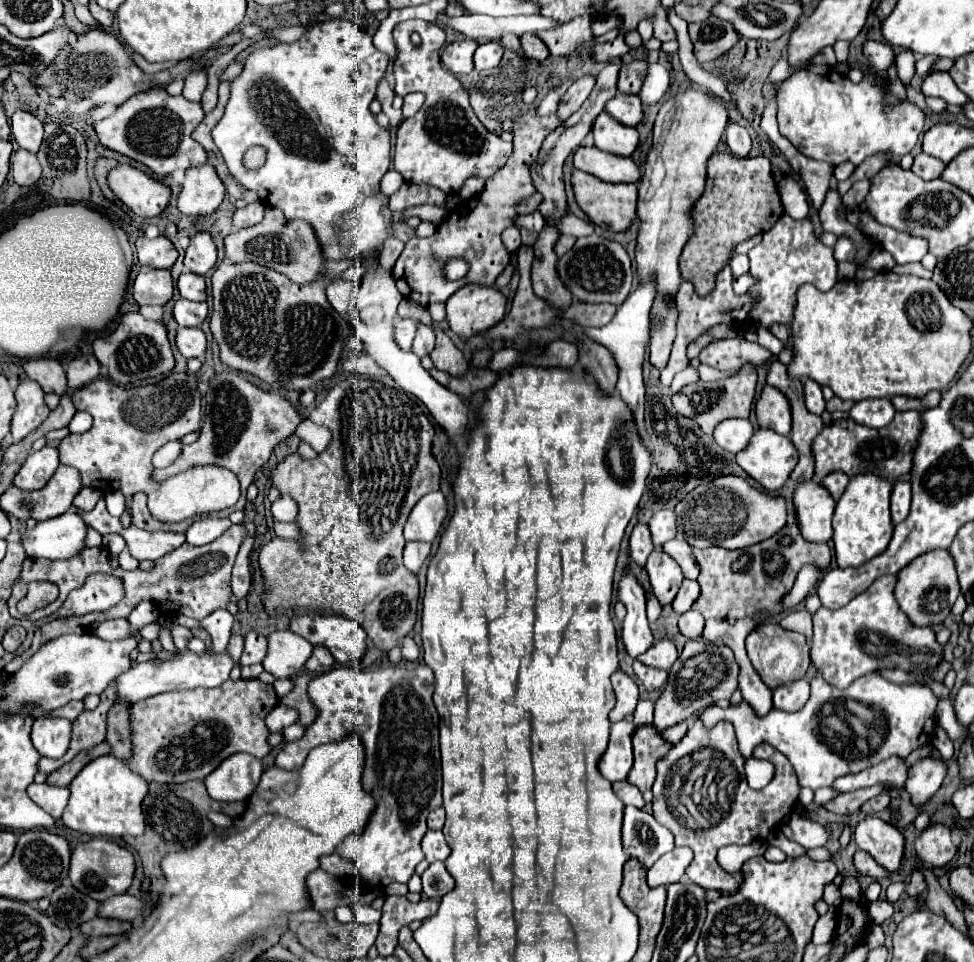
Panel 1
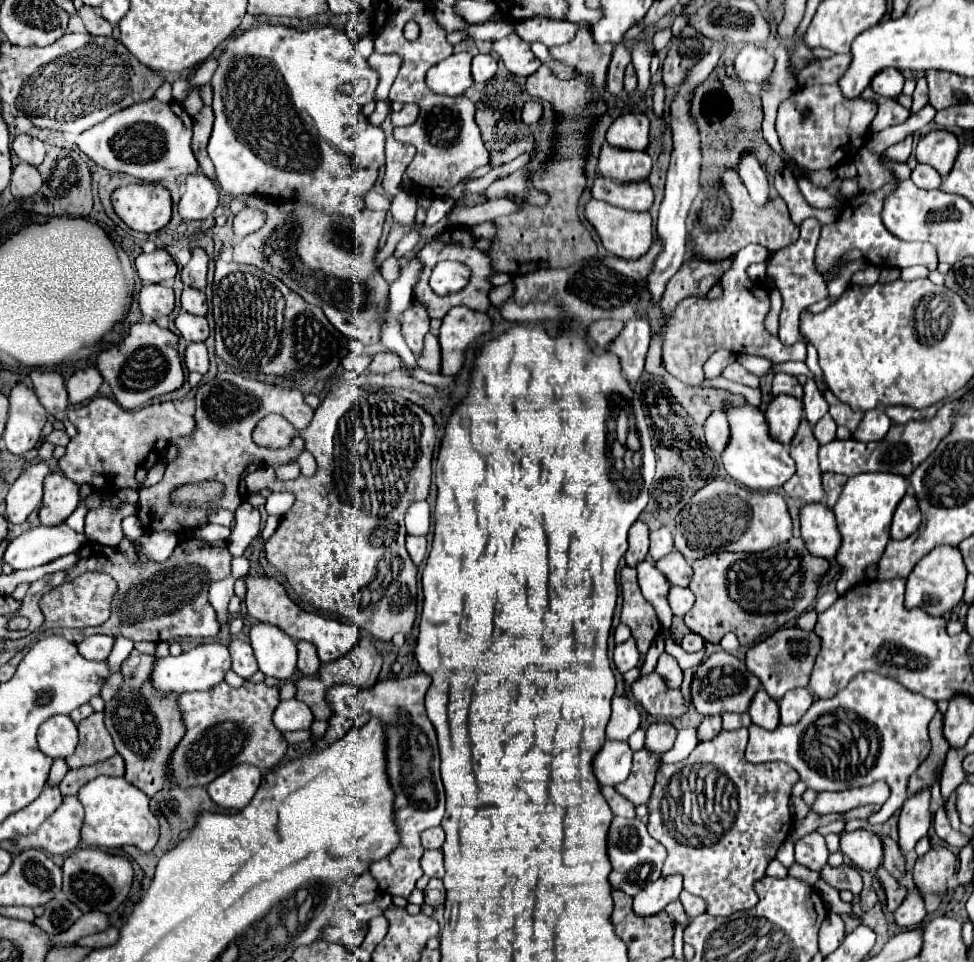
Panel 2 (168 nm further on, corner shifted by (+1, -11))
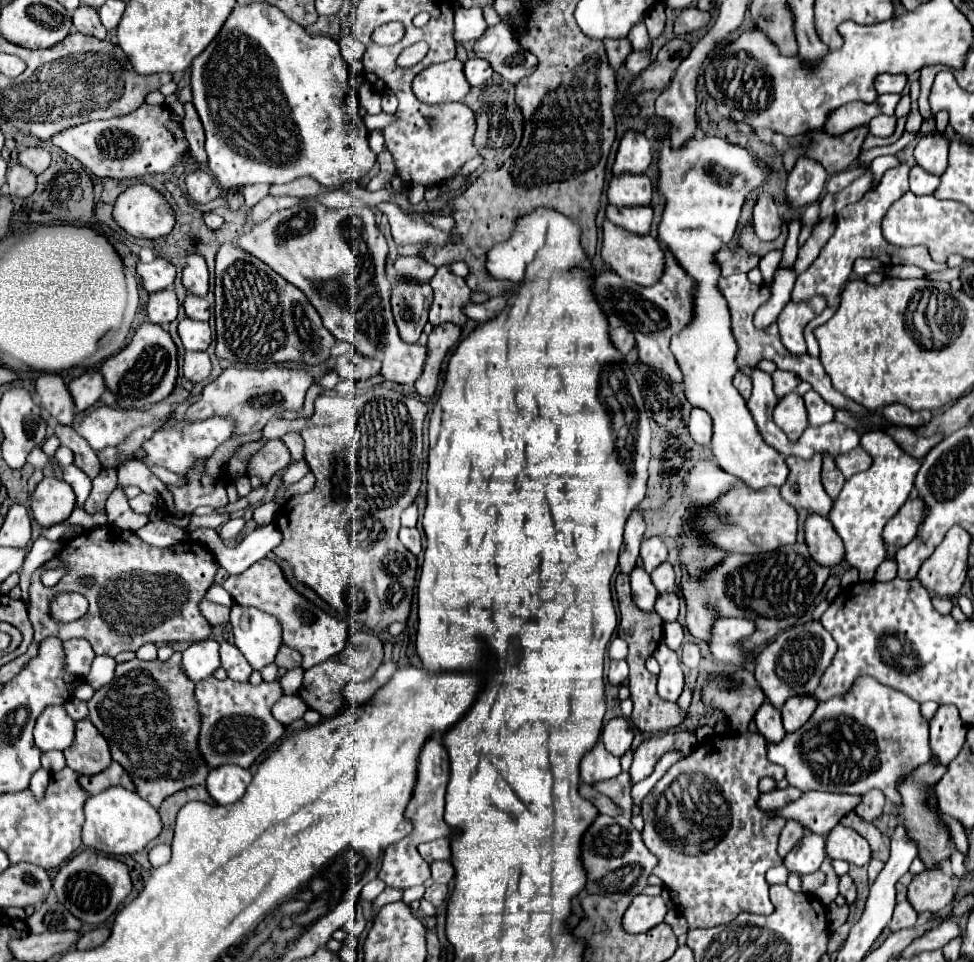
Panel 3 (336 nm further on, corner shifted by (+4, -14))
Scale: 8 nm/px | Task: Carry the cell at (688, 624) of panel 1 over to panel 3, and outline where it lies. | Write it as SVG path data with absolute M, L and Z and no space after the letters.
M687 642L687 644L683 644L683 664L687 666L687 668L697 668L699 666L699 646L695 644L695 642Z

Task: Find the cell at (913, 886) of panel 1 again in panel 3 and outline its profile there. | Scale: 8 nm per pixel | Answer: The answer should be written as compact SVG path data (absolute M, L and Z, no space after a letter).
M905 900L905 902L899 902L899 904L895 906L895 914L893 914L893 920L891 920L889 928L891 928L893 932L897 932L897 930L909 928L909 926L915 926L915 922L917 922L917 912L915 912L913 906Z

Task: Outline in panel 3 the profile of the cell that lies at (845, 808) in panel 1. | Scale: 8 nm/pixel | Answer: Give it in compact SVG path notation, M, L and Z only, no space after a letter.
M787 822L785 828L781 830L781 838L779 838L779 856L785 858L785 854L803 838L805 834L805 828L799 826L797 822Z

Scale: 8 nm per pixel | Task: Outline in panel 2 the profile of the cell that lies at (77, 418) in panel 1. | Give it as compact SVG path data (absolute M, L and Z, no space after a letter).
M32 371L30 373L34 391L42 403L42 407L54 415L56 419L60 419L65 425L65 431L70 438L77 434L76 427L66 419L66 407L68 407L68 393L66 393L66 385L60 373L56 371Z

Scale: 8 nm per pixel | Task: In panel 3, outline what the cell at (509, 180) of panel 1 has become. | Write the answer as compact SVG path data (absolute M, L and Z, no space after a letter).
M445 264L437 268L429 284L433 288L433 306L429 312L429 322L433 326L445 324L445 322L463 326L467 318L461 312L461 308L469 302L469 296L471 296L471 290L465 284L465 280L451 274L449 264Z

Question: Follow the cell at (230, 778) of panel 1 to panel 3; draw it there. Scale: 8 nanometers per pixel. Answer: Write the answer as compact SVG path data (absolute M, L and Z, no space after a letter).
M219 766L213 768L207 776L207 790L217 804L233 804L243 794L251 782L251 772L241 766Z

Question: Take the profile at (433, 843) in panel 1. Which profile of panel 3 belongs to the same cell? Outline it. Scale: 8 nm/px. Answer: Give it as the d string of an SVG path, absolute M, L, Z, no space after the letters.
M443 860L433 862L433 864L431 864L431 872L433 872L431 878L433 878L435 882L441 882L441 884L449 884L449 880L451 880L453 874L455 874L453 866L451 866L449 862L443 862Z

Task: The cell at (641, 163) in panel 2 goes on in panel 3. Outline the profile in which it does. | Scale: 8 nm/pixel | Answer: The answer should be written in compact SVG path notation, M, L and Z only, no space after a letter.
M621 174L609 184L607 198L613 206L651 206L651 178L647 174Z

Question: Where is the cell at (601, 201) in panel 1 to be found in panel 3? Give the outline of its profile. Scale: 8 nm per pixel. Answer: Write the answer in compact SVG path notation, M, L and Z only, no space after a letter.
M605 220L603 224L603 246L601 246L603 260L623 278L641 286L653 286L659 282L665 270L665 252L661 250L659 242L653 236L637 236L631 232L625 232L623 228L611 224Z

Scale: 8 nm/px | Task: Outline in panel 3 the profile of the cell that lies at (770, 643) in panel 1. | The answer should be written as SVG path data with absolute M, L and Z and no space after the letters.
M813 620L803 626L793 626L779 634L763 652L757 656L755 664L755 678L763 688L767 700L781 708L787 698L791 696L805 696L813 694L819 686L823 672L827 670L833 654L837 652L837 644L833 642L831 634L821 626L821 622Z

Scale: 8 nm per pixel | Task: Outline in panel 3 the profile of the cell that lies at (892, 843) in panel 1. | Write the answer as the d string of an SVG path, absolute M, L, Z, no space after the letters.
M837 824L829 832L825 852L829 858L845 860L855 866L863 866L871 860L871 850L867 840L861 834L857 834L853 828L847 828L841 824Z

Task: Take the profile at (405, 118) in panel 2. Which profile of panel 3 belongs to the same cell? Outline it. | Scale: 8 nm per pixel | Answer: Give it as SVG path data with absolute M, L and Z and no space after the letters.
M381 112L381 114L377 114L377 116L371 116L371 114L365 114L365 116L363 116L365 128L367 128L369 132L379 130L379 128L385 128L387 124L391 124L391 120L393 120L393 116L387 114L387 112Z

